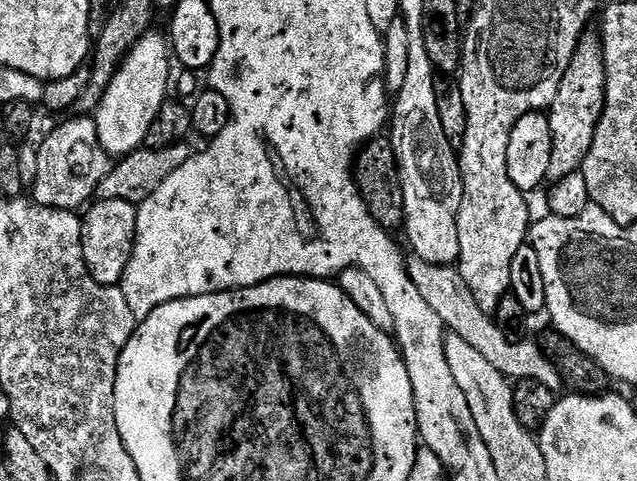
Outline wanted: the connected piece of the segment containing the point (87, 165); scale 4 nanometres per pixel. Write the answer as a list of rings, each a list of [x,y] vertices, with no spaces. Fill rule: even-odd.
[[[75,114],[67,119],[71,118],[57,125],[44,138],[43,145],[38,145],[37,174],[29,191],[40,208],[82,209],[94,197],[95,187],[107,173],[109,157],[99,145],[94,119],[87,114]]]

